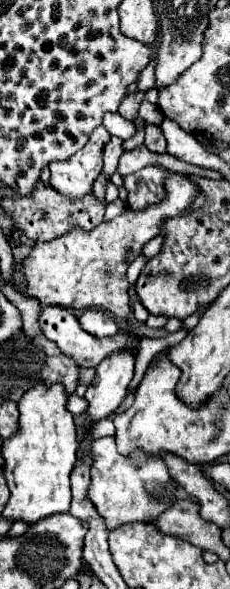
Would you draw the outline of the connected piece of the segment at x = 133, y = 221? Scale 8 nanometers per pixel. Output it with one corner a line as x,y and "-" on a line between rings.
165,173
165,197
141,211
127,209
111,221
103,221
91,231
81,231
81,227
69,229
65,235
37,243
29,257
23,261
23,273
27,277
29,297
37,297
41,307
61,305
61,307
101,307
115,313
117,317
127,317
129,313
129,281
127,267
141,255
147,241
161,235
163,223
167,219
179,217
197,197
197,185
187,173

